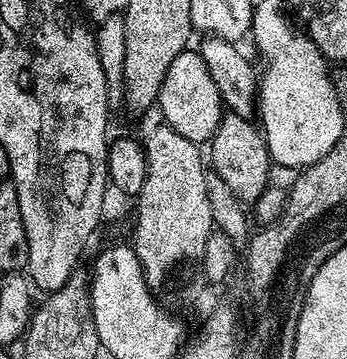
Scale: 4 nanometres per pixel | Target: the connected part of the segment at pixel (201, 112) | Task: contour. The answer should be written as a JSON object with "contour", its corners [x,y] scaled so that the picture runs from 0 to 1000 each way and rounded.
{"contour":[[[539,139],[507,150],[496,184],[484,184],[484,206],[473,206],[450,301],[467,309],[473,343],[507,362],[507,373],[530,373],[542,396],[582,407],[614,384],[622,351],[640,337],[646,292],[634,251],[622,251],[622,228],[611,228],[611,206],[599,206],[599,184],[588,184],[573,145]]]}

